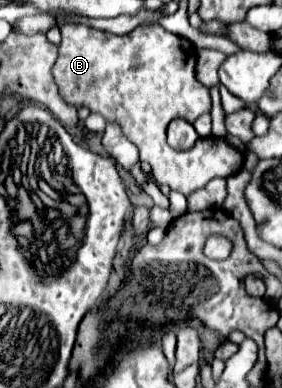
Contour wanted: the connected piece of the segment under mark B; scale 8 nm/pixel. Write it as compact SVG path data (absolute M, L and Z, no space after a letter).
M83 24L59 25L61 42L58 60L54 64L54 76L60 84L66 102L76 108L88 106L90 112L102 114L106 120L114 120L122 126L122 132L138 146L140 160L152 166L156 184L168 184L172 190L188 196L194 190L206 186L216 176L230 176L244 164L244 154L230 144L228 150L186 150L178 152L166 142L166 126L174 118L194 120L204 112L210 112L210 94L204 84L196 80L196 52L192 42L167 31L159 24L138 26L130 34L119 36L98 31Z

